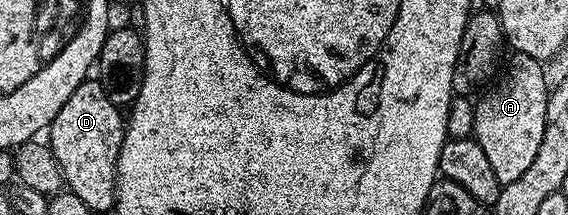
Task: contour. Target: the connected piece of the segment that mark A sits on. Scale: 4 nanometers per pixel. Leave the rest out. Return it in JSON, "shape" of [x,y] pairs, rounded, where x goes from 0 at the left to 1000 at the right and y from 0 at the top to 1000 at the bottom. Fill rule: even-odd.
{"shape":[[[905,242],[901,274],[864,419],[836,493],[835,642],[847,674],[880,865],[910,842],[945,730],[960,609],[967,386],[954,279]]]}

